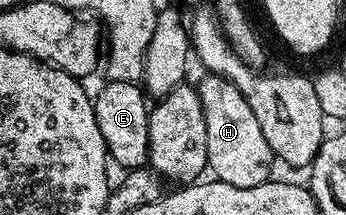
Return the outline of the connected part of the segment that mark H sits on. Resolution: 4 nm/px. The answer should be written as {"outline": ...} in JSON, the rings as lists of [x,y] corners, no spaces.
{"outline":[[[208,73],[203,77],[198,90],[202,113],[206,113],[207,170],[226,185],[238,185],[238,189],[250,189],[269,182],[273,178],[274,156],[270,145],[266,145],[258,117],[254,117],[254,109],[250,109],[246,97],[242,97],[239,89],[223,75]]]}

